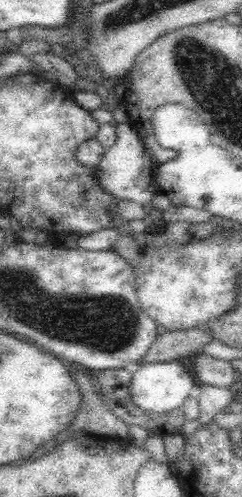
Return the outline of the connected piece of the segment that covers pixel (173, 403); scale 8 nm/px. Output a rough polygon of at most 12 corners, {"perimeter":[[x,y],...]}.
{"perimeter":[[191,358],[134,368],[132,395],[151,412],[182,407],[198,386]]}

